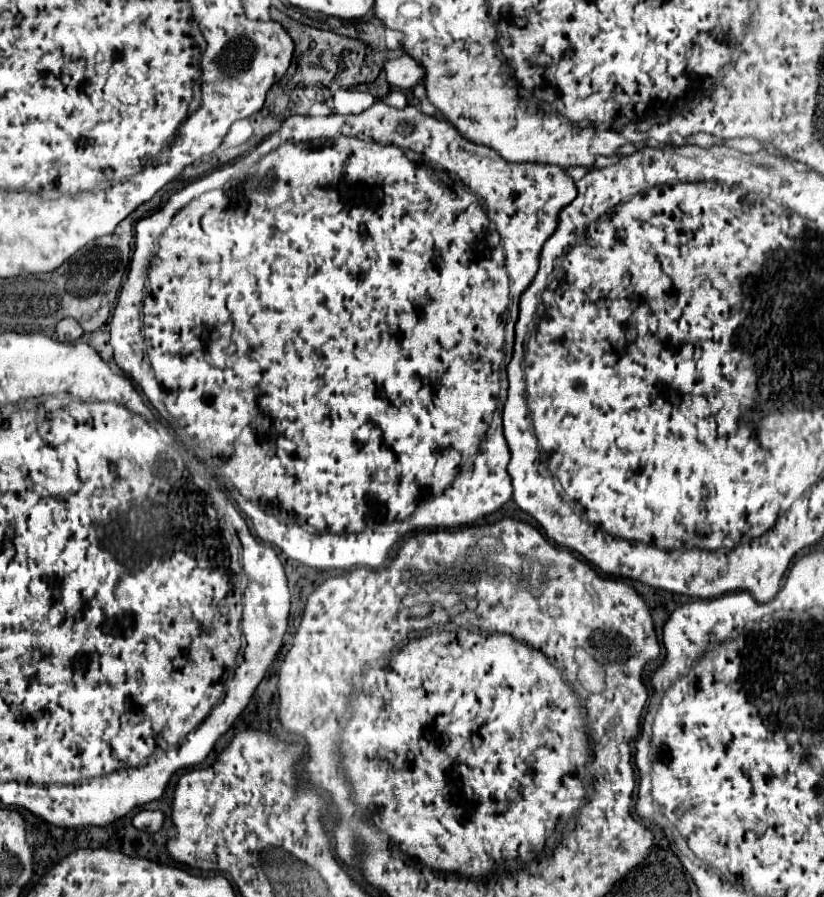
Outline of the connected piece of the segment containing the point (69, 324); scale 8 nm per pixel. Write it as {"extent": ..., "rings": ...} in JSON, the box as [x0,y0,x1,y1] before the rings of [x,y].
{"extent":[57,319,83,343],"rings":[[[61,319],[57,325],[57,337],[61,343],[73,343],[83,335],[81,325],[75,319]]]}

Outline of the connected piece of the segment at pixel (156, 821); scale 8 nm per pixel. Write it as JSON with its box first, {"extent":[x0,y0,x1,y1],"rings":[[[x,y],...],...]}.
{"extent":[133,809,163,833],"rings":[[[143,809],[143,811],[135,813],[133,825],[135,825],[137,829],[141,829],[141,831],[155,833],[155,831],[159,831],[161,825],[163,825],[163,813],[161,813],[161,811],[147,811],[147,809]]]}

